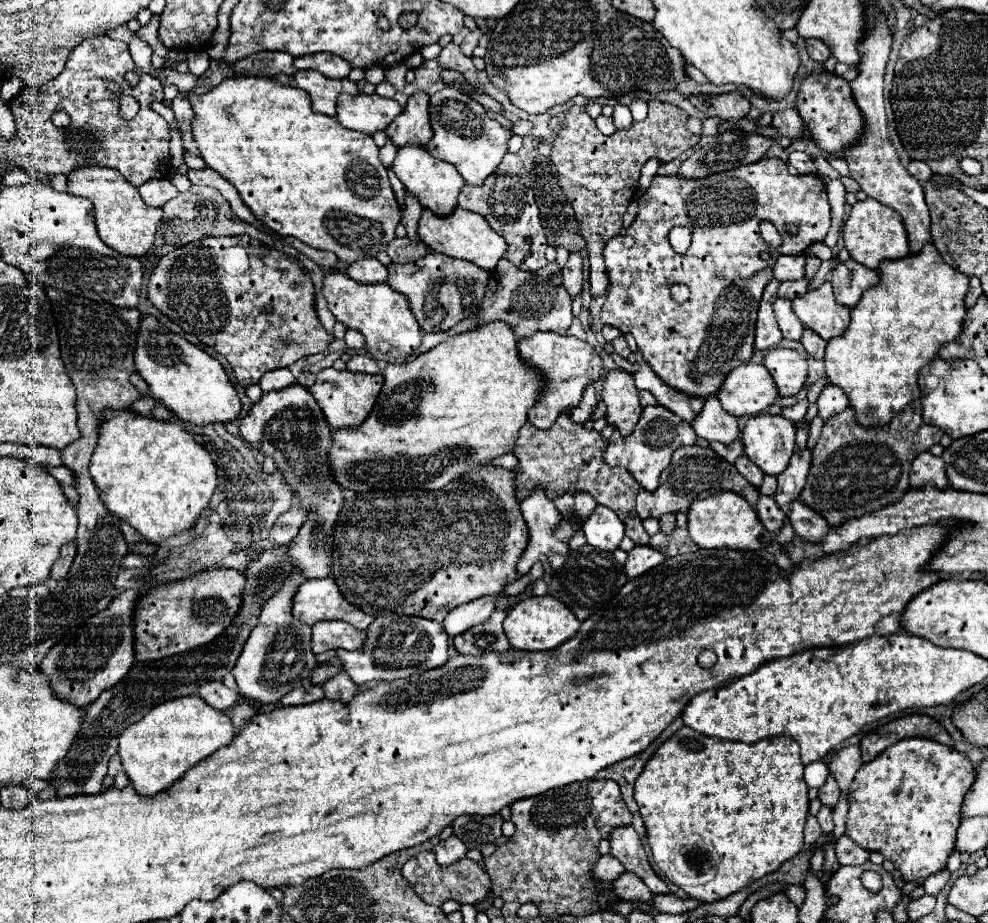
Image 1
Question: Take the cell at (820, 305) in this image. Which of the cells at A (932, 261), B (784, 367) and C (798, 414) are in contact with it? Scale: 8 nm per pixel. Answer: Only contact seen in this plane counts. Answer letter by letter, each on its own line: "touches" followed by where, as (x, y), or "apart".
A: touches (845, 329)
B: apart
C: apart

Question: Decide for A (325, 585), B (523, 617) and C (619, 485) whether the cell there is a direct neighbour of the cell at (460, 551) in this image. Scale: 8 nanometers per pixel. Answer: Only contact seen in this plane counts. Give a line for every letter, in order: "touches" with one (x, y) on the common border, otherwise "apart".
A: touches (348, 600)
B: apart
C: touches (515, 485)

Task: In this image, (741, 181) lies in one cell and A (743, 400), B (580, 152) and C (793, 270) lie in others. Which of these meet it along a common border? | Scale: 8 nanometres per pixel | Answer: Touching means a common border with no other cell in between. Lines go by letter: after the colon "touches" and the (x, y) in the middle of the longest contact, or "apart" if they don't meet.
A: touches (727, 375)
B: touches (604, 261)
C: touches (783, 254)

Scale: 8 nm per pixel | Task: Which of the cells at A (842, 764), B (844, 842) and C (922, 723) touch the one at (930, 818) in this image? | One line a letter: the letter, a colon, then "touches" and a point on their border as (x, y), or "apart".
A: touches (853, 779)
B: touches (857, 843)
C: touches (910, 738)

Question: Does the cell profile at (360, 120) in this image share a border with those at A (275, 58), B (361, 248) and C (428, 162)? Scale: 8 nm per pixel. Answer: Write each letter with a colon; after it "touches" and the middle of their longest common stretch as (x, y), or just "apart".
A: apart
B: touches (352, 128)
C: apart

